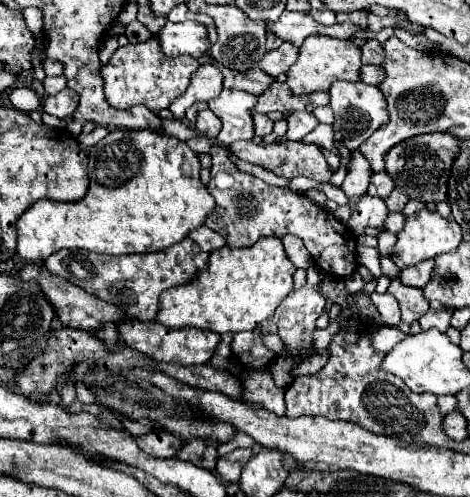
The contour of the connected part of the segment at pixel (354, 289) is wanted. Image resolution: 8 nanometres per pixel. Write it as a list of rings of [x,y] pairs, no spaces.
[[[357,271],[345,279],[345,289],[349,293],[359,293],[363,289],[363,285],[365,285],[365,281],[363,281],[363,277]]]

